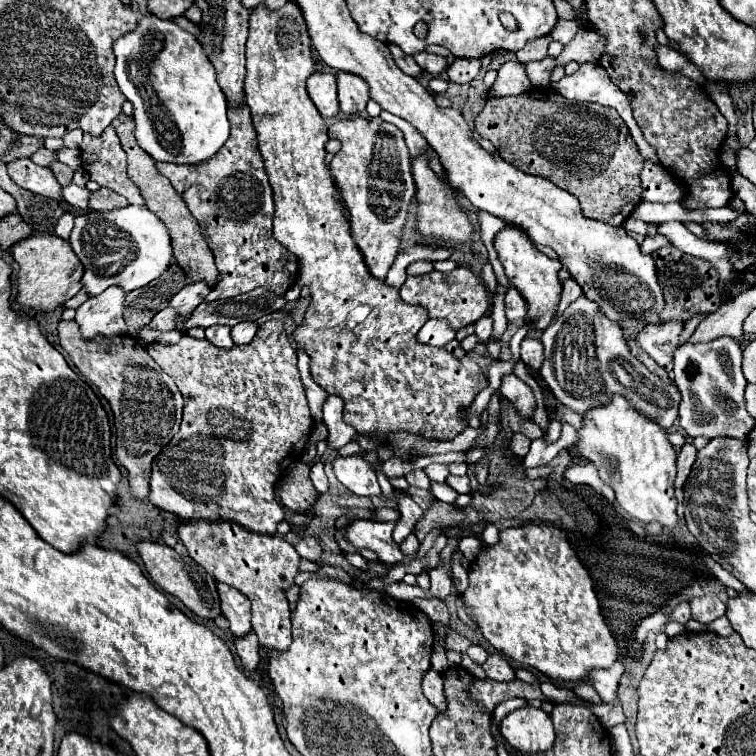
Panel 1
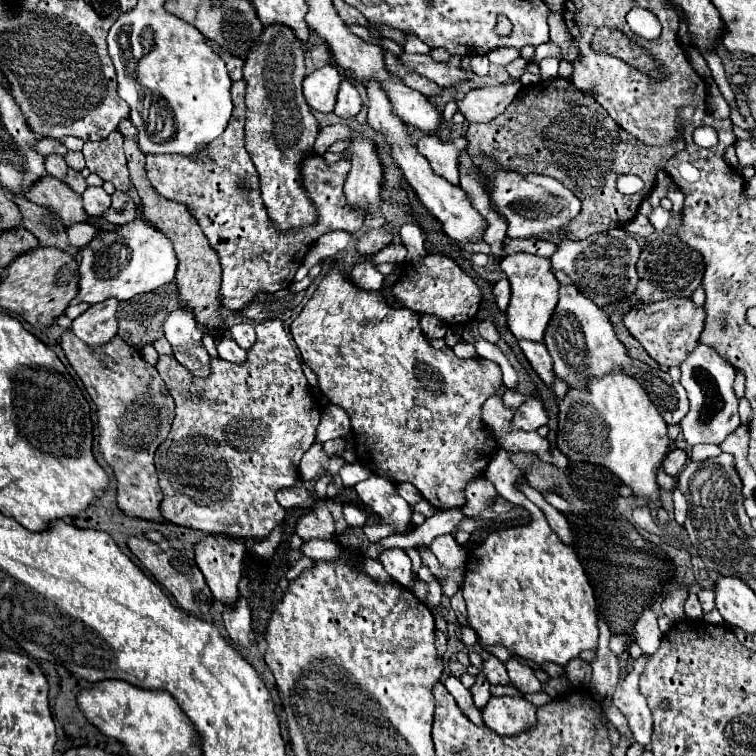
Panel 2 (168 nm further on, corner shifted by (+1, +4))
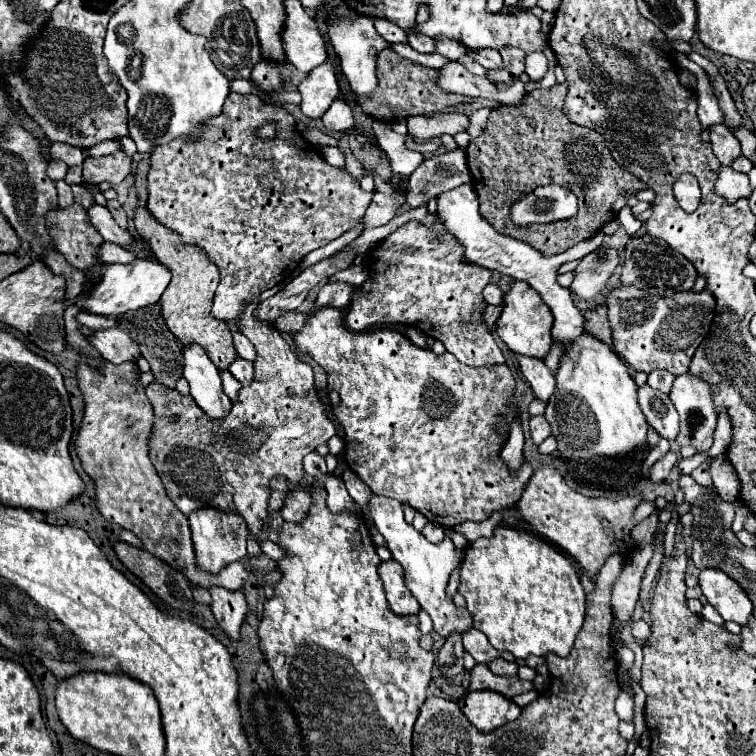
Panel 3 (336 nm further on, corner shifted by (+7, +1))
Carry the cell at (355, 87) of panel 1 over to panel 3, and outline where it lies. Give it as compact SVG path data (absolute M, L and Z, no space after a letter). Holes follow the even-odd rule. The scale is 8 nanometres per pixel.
M336 99L330 109L324 113L322 123L328 131L346 131L354 127L354 119L352 119L352 109L348 107L348 103L344 99Z

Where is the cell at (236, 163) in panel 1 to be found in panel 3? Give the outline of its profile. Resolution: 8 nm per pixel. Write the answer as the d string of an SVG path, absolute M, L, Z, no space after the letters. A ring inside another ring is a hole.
M230 93L226 103L224 103L224 111L220 115L220 119L214 119L212 121L212 127L208 127L208 135L204 135L204 139L200 139L200 143L170 143L168 147L156 147L150 155L150 171L148 171L148 209L150 213L160 221L164 223L166 227L170 227L172 231L180 233L180 237L186 241L186 243L192 243L192 245L198 245L202 247L208 257L218 265L220 269L220 285L216 289L216 295L214 295L214 305L212 305L212 315L216 319L222 319L222 321L230 321L230 319L240 319L242 317L242 311L244 311L244 303L248 297L260 297L266 289L272 289L280 283L284 283L286 279L290 279L290 275L296 271L298 263L314 249L318 247L324 247L328 245L330 241L334 241L336 237L344 235L346 231L350 231L352 227L356 227L360 221L362 221L362 215L368 207L368 203L372 201L372 193L364 191L360 187L360 183L356 181L356 177L352 177L346 169L342 167L332 167L328 165L318 149L314 149L306 139L302 139L302 135L298 137L298 129L296 129L296 121L294 117L284 111L282 107L274 105L274 117L278 121L278 137L276 141L258 141L254 139L256 135L256 129L268 121L268 103L264 103L258 95L242 95L242 93Z

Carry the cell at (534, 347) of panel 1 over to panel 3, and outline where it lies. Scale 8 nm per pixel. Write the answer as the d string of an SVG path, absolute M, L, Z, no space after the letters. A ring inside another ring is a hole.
M518 355L518 365L522 375L526 377L526 381L530 383L534 397L548 401L550 395L554 393L556 381L552 371L544 365L544 361L540 361L538 357L526 357L526 355Z

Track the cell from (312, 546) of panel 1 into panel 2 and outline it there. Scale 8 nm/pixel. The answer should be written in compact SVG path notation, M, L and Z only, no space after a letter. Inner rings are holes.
M320 478L315 483L314 497L316 502L312 506L312 512L301 516L296 523L296 534L302 540L310 538L330 538L334 534L335 522L329 512L325 501L327 500L327 483Z

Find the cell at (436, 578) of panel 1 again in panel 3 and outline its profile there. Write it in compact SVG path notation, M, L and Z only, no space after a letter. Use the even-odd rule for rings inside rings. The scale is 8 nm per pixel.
M428 523L424 529L422 529L424 537L428 537L430 543L440 543L440 539L444 539L444 529L440 525L434 525L434 523Z

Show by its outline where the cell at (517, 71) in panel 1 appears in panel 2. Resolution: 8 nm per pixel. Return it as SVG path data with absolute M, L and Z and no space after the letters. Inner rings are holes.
M508 82L500 86L488 86L470 90L462 100L458 100L458 110L464 114L466 122L490 122L506 110L506 106L520 92L520 82Z

